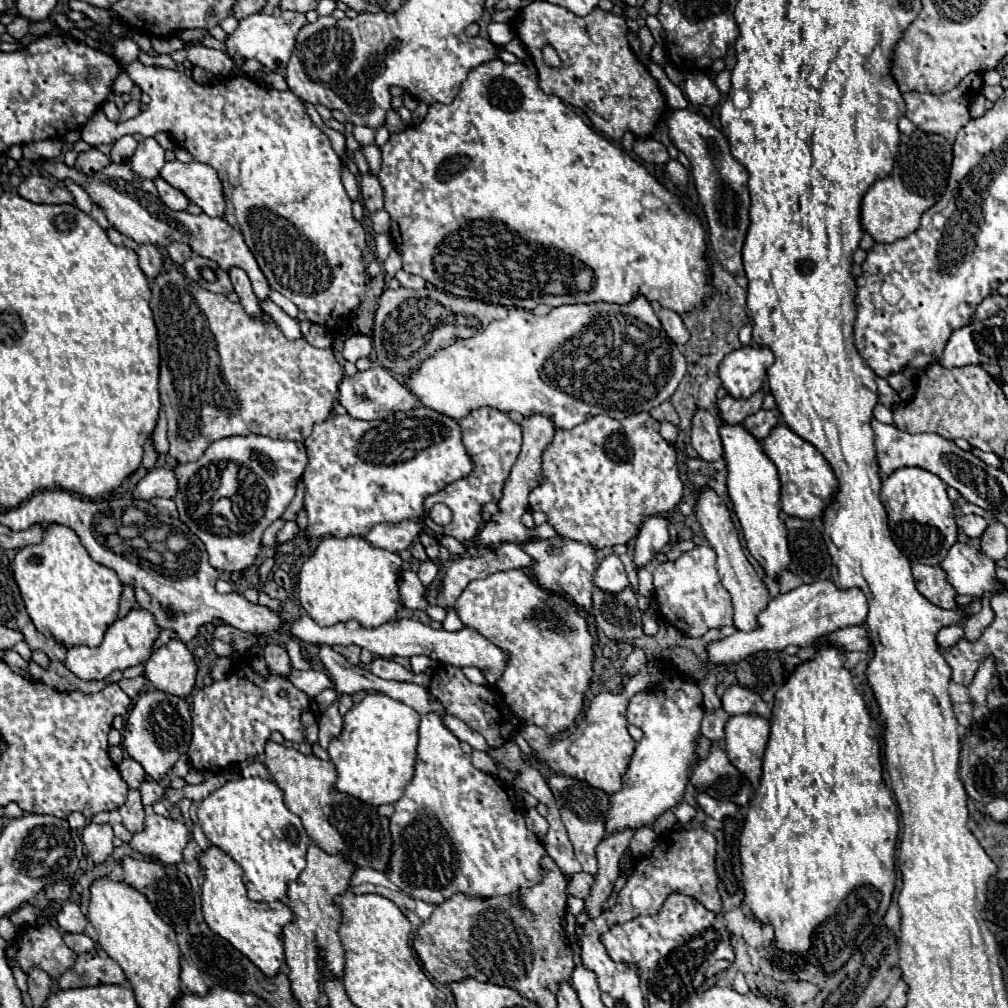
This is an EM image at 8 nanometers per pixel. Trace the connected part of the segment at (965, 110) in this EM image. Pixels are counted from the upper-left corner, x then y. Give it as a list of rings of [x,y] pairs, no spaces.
[[[969,73],[963,83],[959,83],[955,89],[943,93],[943,95],[933,95],[933,93],[917,93],[917,91],[909,91],[909,93],[903,93],[903,99],[905,99],[905,105],[907,105],[907,113],[905,117],[911,119],[921,131],[927,131],[927,133],[937,133],[937,135],[943,135],[949,143],[953,143],[957,131],[969,121],[969,105],[971,101],[979,95],[983,87],[983,79],[979,73]]]

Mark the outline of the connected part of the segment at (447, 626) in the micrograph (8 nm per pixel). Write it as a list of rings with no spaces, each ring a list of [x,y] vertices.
[[[449,609],[449,611],[447,611],[447,617],[445,617],[445,621],[443,621],[443,629],[445,629],[445,631],[461,631],[461,627],[463,627],[463,623],[461,623],[459,615],[457,615],[453,609]]]

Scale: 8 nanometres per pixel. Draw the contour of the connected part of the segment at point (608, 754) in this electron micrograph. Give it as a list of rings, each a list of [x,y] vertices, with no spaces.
[[[627,691],[621,695],[599,693],[591,701],[577,729],[569,737],[557,743],[551,743],[549,735],[537,725],[525,725],[521,729],[521,735],[531,745],[533,753],[539,753],[539,757],[543,757],[555,773],[587,781],[591,787],[597,787],[607,795],[613,795],[613,791],[621,789],[621,775],[627,771],[629,759],[635,749],[635,741],[627,733],[627,717],[625,717],[627,703],[629,703]]]

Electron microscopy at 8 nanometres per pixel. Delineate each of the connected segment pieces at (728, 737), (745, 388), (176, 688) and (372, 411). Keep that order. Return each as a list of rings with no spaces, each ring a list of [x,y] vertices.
[[[733,715],[725,723],[725,751],[729,761],[749,777],[753,785],[759,783],[763,753],[769,739],[769,721],[759,715]]]
[[[743,347],[729,353],[719,365],[719,379],[733,399],[749,399],[765,381],[767,367],[773,363],[769,349]]]
[[[179,639],[151,653],[145,663],[145,677],[163,693],[187,697],[195,685],[197,665],[191,651]]]
[[[375,365],[367,371],[359,371],[357,375],[349,377],[345,375],[341,385],[339,385],[339,403],[347,409],[347,413],[353,419],[363,419],[363,421],[373,421],[373,419],[383,419],[385,415],[397,413],[397,411],[409,411],[411,407],[417,405],[417,399],[409,395],[409,389],[405,389],[391,371]]]

